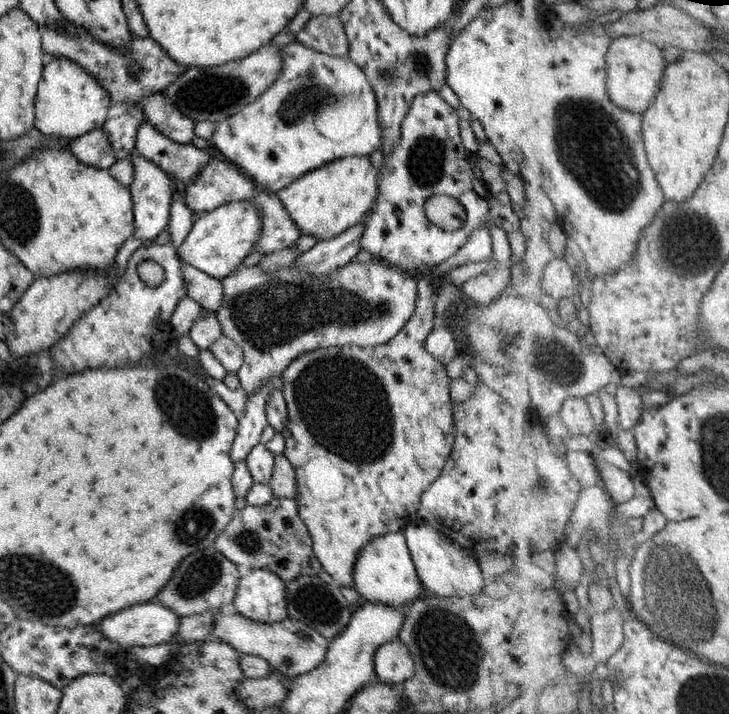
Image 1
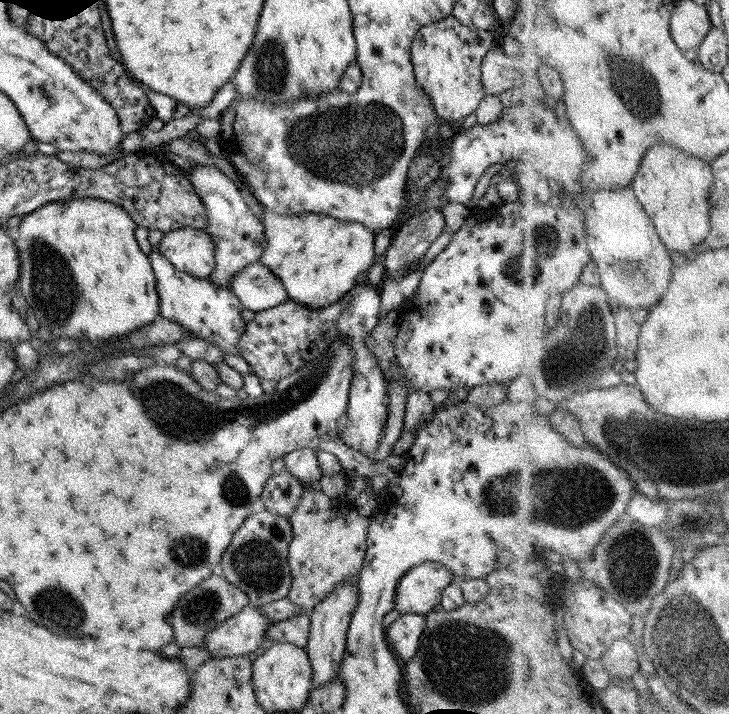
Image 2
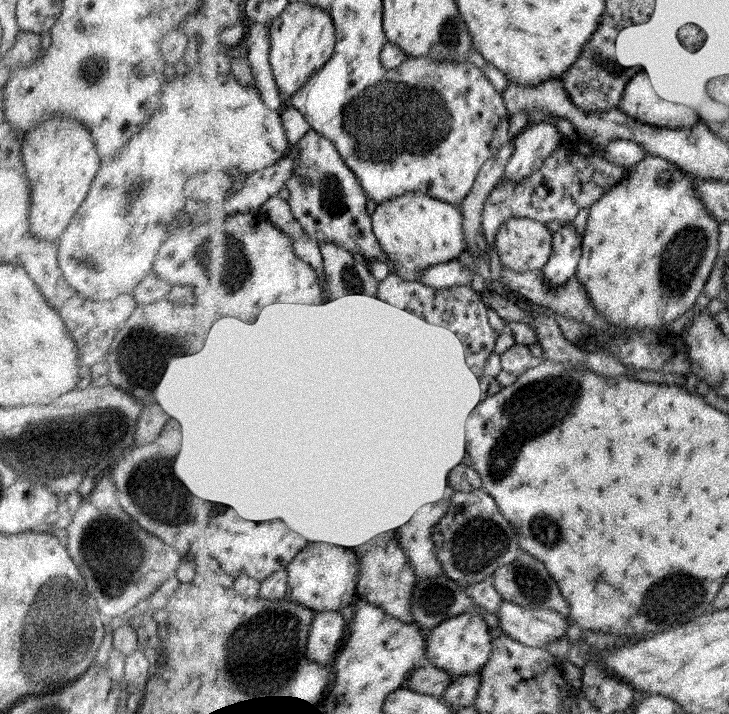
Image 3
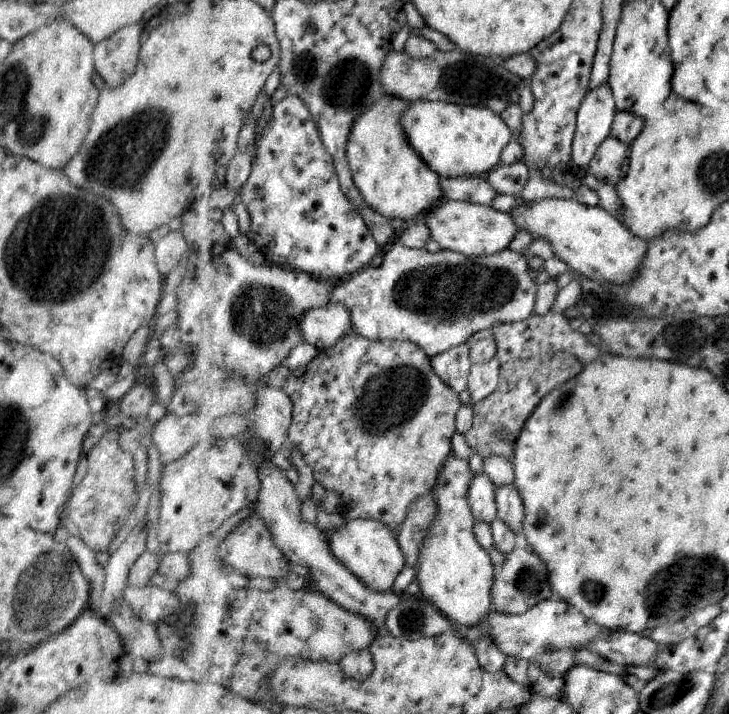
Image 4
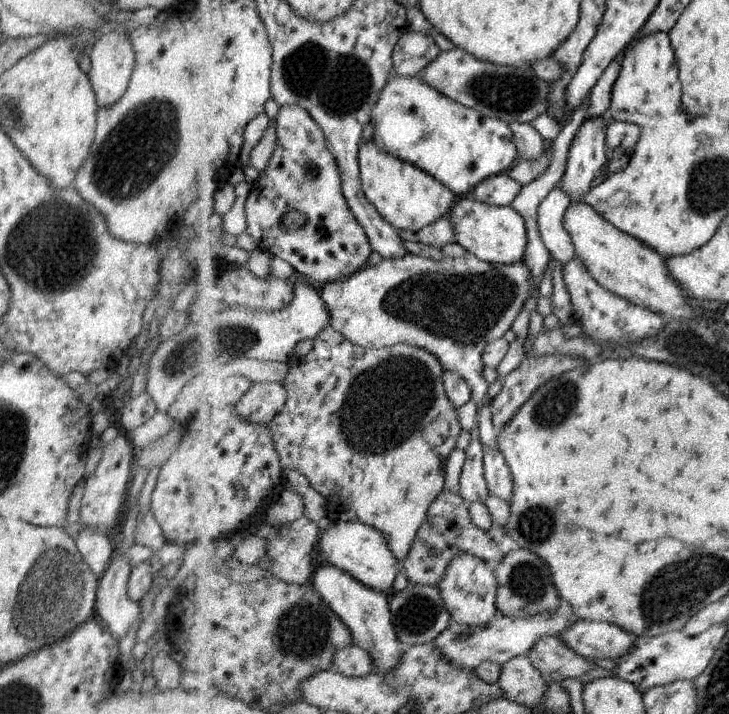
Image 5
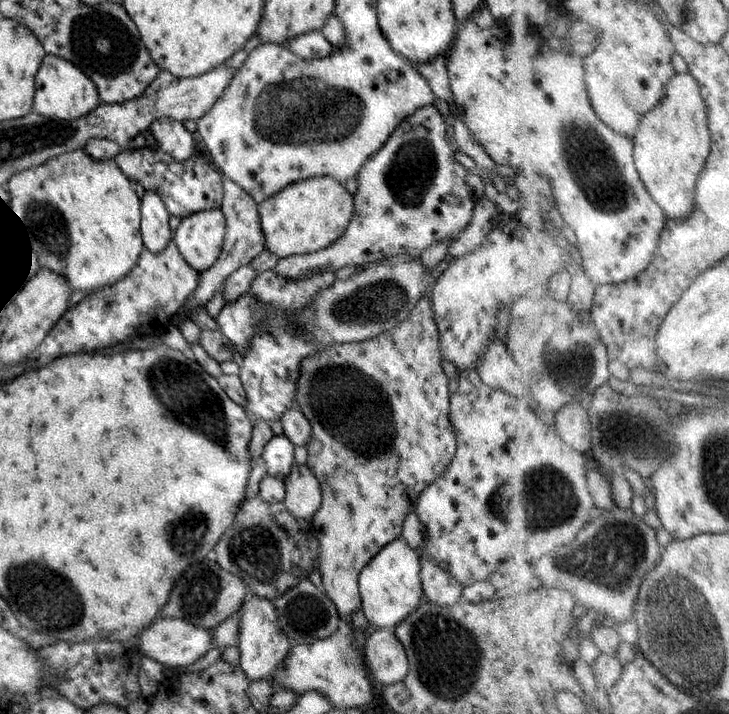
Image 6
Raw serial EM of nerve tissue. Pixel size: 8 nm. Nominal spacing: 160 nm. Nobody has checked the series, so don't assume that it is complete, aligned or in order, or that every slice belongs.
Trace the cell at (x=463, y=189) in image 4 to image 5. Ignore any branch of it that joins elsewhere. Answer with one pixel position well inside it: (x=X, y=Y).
(x=500, y=190)

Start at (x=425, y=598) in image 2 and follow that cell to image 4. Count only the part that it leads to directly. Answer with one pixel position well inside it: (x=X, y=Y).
(x=371, y=551)

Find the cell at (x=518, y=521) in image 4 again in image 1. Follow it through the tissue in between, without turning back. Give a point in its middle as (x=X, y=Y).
(x=251, y=423)

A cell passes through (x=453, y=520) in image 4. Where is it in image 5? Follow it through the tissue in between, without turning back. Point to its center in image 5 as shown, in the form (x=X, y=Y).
(x=468, y=588)

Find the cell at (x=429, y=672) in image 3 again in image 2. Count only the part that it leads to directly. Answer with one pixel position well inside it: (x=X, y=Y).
(x=327, y=699)

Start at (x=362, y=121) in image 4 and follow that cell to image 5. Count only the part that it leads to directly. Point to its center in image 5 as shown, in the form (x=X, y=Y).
(x=409, y=199)

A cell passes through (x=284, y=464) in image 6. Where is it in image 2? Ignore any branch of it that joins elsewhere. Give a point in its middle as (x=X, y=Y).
(x=302, y=465)

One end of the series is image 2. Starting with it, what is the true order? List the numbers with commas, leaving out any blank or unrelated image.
2, 3, 6, 1, 5, 4

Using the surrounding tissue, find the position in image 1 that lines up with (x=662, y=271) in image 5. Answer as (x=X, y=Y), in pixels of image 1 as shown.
(x=59, y=278)

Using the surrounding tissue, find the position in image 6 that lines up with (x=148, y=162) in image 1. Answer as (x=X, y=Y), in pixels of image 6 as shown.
(x=147, y=155)

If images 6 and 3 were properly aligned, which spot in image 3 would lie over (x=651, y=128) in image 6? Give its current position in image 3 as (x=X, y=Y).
(x=81, y=122)

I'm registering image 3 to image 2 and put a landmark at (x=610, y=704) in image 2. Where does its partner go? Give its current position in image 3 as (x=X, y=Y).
(x=129, y=704)

